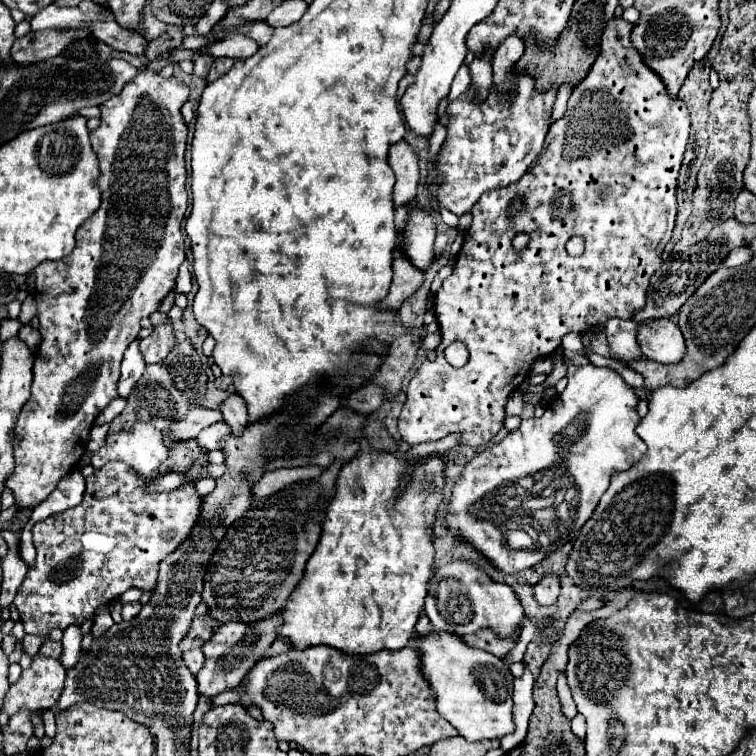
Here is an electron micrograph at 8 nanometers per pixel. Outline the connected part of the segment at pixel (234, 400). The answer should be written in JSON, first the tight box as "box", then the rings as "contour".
{"box":[220,394,248,432],"contour":[[[230,394],[228,400],[220,406],[220,412],[222,412],[226,424],[232,428],[232,432],[242,432],[242,428],[246,426],[246,418],[248,418],[246,404],[242,398]]]}

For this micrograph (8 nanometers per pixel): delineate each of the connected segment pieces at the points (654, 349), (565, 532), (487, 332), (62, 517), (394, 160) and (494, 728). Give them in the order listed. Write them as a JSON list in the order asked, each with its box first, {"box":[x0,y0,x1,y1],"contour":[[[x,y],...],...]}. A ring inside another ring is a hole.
[{"box":[638,318,686,364],"contour":[[[668,318],[642,322],[642,328],[638,330],[638,346],[646,358],[662,364],[676,364],[686,352],[678,324]]]},{"box":[444,364,646,574],"contour":[[[568,364],[566,378],[566,390],[552,398],[554,402],[548,404],[542,418],[522,420],[520,426],[512,430],[504,440],[484,448],[464,466],[462,474],[458,476],[452,488],[452,496],[446,502],[444,526],[450,530],[450,534],[456,540],[468,542],[496,570],[504,574],[516,574],[542,562],[552,550],[556,550],[556,542],[558,546],[562,546],[568,540],[576,538],[582,524],[586,524],[586,520],[598,506],[602,494],[608,490],[610,476],[618,470],[628,470],[646,454],[646,444],[634,432],[634,428],[640,422],[640,416],[636,412],[638,398],[634,390],[614,370],[600,368],[594,364]],[[540,506],[552,506],[558,516],[554,522],[556,540],[550,540],[550,536],[542,530],[542,524],[534,518],[534,512],[540,510]],[[508,530],[524,530],[532,538],[532,546],[524,550],[510,550],[506,544]]]},{"box":[398,18,690,446],"contour":[[[614,18],[610,24],[606,24],[606,30],[602,34],[602,46],[600,46],[600,54],[594,62],[594,66],[590,68],[588,76],[572,90],[572,96],[568,100],[568,108],[566,114],[554,122],[548,130],[546,136],[546,148],[542,150],[542,154],[536,158],[536,162],[528,168],[528,172],[514,184],[508,184],[506,188],[494,190],[494,192],[486,192],[478,204],[474,204],[472,208],[472,216],[474,222],[470,226],[470,230],[464,236],[464,246],[456,258],[454,264],[454,272],[450,278],[446,278],[442,282],[442,288],[436,294],[436,302],[434,302],[434,314],[436,320],[440,324],[440,332],[442,332],[442,344],[436,348],[436,358],[434,360],[426,360],[418,372],[414,374],[414,378],[410,380],[408,392],[406,392],[406,402],[402,408],[402,414],[398,418],[398,432],[402,436],[404,442],[408,442],[410,446],[422,444],[422,442],[430,442],[430,440],[440,440],[448,434],[460,434],[460,446],[484,446],[486,442],[492,440],[492,436],[498,434],[498,430],[502,428],[502,420],[504,420],[504,406],[506,400],[510,398],[510,394],[528,378],[532,364],[538,358],[546,358],[550,356],[558,346],[564,334],[568,332],[588,332],[592,326],[596,324],[604,324],[610,318],[632,318],[632,314],[636,310],[640,310],[646,304],[646,292],[648,292],[648,284],[650,284],[650,276],[656,272],[656,268],[662,266],[662,250],[664,246],[670,242],[672,238],[672,230],[674,230],[674,220],[676,220],[676,178],[678,178],[678,170],[682,164],[682,156],[684,156],[684,148],[688,142],[688,132],[690,132],[690,114],[686,104],[680,98],[670,98],[666,94],[666,88],[662,86],[662,80],[642,62],[640,54],[632,48],[630,44],[630,32],[632,32],[632,24],[620,18]],[[522,198],[524,206],[520,210],[510,210],[512,200]],[[518,232],[524,232],[530,236],[530,242],[524,250],[514,250],[512,240]],[[572,236],[582,236],[586,242],[584,254],[578,258],[568,256],[566,252],[566,242]],[[454,340],[462,340],[470,352],[470,360],[466,362],[466,366],[462,368],[452,368],[446,358],[444,358],[444,350],[448,344],[452,344]]]},{"box":[14,460,202,638],"contour":[[[120,460],[106,462],[86,478],[82,504],[70,508],[68,512],[48,516],[32,526],[36,560],[34,566],[28,568],[24,584],[18,588],[14,600],[26,634],[42,634],[48,638],[50,630],[54,628],[66,630],[72,624],[80,626],[86,620],[94,620],[98,610],[118,600],[130,588],[138,588],[142,592],[152,592],[156,588],[158,564],[170,552],[174,552],[174,548],[178,548],[178,544],[190,536],[190,528],[198,524],[202,496],[196,492],[194,480],[170,492],[150,492],[148,484],[152,484],[153,480],[138,476]]]},{"box":[388,140,420,206],"contour":[[[400,140],[398,144],[390,146],[388,162],[396,174],[394,204],[404,206],[406,202],[412,202],[418,192],[418,184],[420,184],[418,154],[410,148],[410,144],[406,144],[406,140]]]},{"box":[414,632,516,742],"contour":[[[432,632],[426,638],[414,638],[422,656],[422,672],[426,674],[434,694],[438,712],[468,742],[500,740],[516,730],[512,716],[512,674],[502,658],[470,648],[458,636]]]}]

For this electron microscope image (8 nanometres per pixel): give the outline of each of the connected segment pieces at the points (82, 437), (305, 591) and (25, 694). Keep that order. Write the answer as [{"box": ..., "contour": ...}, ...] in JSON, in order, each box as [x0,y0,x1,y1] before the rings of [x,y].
[{"box":[6,68,190,508],"contour":[[[142,68],[138,70],[138,74],[134,76],[134,80],[130,80],[124,90],[110,98],[106,104],[100,106],[100,126],[90,132],[90,144],[98,156],[98,164],[100,164],[100,176],[98,176],[98,188],[102,192],[102,204],[98,208],[98,212],[94,212],[94,216],[90,216],[90,220],[86,220],[86,224],[82,224],[82,228],[78,228],[76,236],[76,248],[70,256],[66,256],[66,260],[54,260],[54,262],[46,262],[40,264],[34,272],[36,272],[36,304],[38,304],[38,318],[40,318],[40,336],[42,342],[36,350],[36,360],[34,360],[34,382],[32,382],[32,396],[30,400],[24,404],[16,428],[14,428],[14,472],[6,478],[6,488],[12,490],[16,506],[18,508],[34,508],[38,506],[42,500],[48,498],[48,494],[56,488],[58,480],[62,476],[66,476],[76,462],[80,460],[80,456],[86,450],[86,440],[90,436],[90,428],[96,420],[96,416],[100,414],[100,410],[104,410],[114,398],[118,398],[116,386],[120,380],[120,362],[122,356],[126,352],[126,348],[130,346],[132,340],[138,338],[140,334],[140,320],[144,316],[154,314],[164,296],[168,292],[174,290],[176,286],[176,276],[178,276],[178,268],[180,264],[186,260],[184,254],[184,236],[182,236],[182,220],[188,208],[188,196],[186,196],[186,166],[184,166],[184,152],[186,152],[186,144],[188,144],[188,126],[180,114],[182,104],[190,98],[190,88],[178,80],[178,78],[162,78],[158,72]]]},{"box":[278,452,444,654],"contour":[[[390,452],[360,454],[344,464],[336,480],[336,496],[330,502],[322,524],[322,536],[314,556],[306,564],[302,584],[294,588],[286,608],[282,608],[282,628],[278,638],[292,644],[292,648],[330,646],[344,654],[374,654],[380,650],[402,650],[408,646],[414,626],[420,618],[422,604],[428,592],[428,580],[434,572],[432,524],[438,506],[444,502],[444,458],[428,456],[412,476],[412,482],[398,496],[400,476],[414,462],[398,460]]]},{"box":[4,656,66,716],"contour":[[[34,656],[32,666],[22,670],[16,684],[10,686],[4,698],[4,712],[8,716],[20,710],[50,710],[56,706],[64,688],[66,670],[56,658]]]}]

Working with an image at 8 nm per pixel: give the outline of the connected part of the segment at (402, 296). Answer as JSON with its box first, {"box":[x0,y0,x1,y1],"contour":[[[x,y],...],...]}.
{"box":[386,248,424,310],"contour":[[[396,248],[394,250],[394,282],[392,282],[390,294],[386,296],[386,304],[398,310],[402,302],[420,288],[422,280],[424,280],[424,274],[418,268],[414,268]]]}

